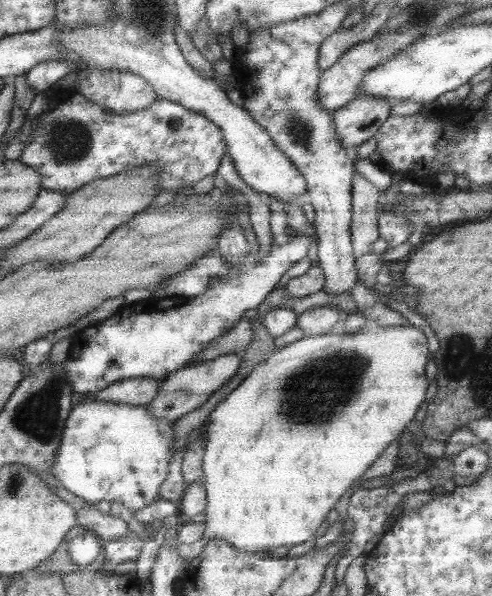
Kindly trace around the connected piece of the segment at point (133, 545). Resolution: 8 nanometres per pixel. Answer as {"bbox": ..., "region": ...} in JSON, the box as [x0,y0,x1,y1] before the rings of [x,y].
{"bbox":[101,533,145,573],"region":[[[136,533],[104,542],[104,552],[106,556],[105,564],[101,567],[101,573],[113,573],[117,564],[125,564],[125,562],[133,562],[141,556],[141,550],[145,548],[143,538]]]}

